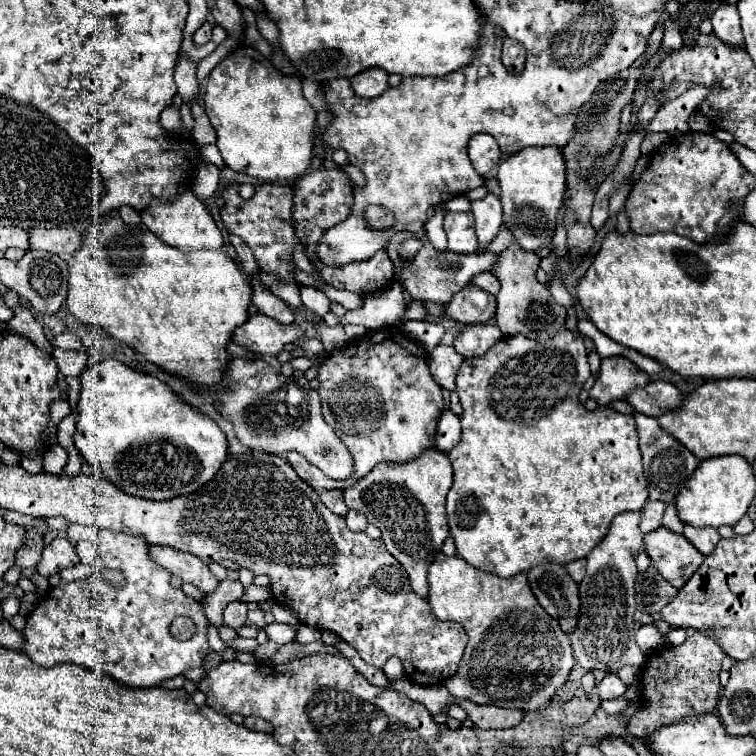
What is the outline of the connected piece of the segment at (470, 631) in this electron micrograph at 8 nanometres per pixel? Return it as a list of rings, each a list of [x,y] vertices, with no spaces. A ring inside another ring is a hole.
[[[437,553],[435,561],[429,565],[427,581],[429,581],[427,599],[431,603],[433,613],[441,621],[461,623],[469,637],[457,673],[445,681],[445,687],[451,691],[451,695],[459,699],[471,699],[475,703],[493,703],[497,707],[521,711],[535,711],[545,707],[549,699],[555,695],[555,689],[565,683],[569,671],[575,665],[575,659],[569,637],[561,631],[559,623],[555,623],[555,619],[551,619],[551,615],[547,615],[543,607],[537,603],[527,583],[527,577],[519,573],[513,575],[511,579],[503,579],[497,577],[495,573],[479,571],[471,563],[463,561],[459,555],[449,557],[445,553]]]

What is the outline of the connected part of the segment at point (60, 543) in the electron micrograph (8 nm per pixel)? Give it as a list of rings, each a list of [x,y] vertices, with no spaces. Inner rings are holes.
[[[55,537],[45,549],[43,549],[43,559],[37,565],[37,571],[45,577],[59,573],[65,567],[73,567],[79,563],[75,545],[63,537]]]

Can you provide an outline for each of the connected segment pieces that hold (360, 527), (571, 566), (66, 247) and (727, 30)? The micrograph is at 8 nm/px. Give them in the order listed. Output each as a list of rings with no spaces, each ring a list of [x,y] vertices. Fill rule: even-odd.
[[[349,509],[347,511],[345,521],[347,521],[347,527],[351,531],[365,531],[365,527],[367,527],[367,519],[359,511],[355,511],[355,509]]]
[[[577,559],[575,563],[567,563],[567,571],[579,583],[583,579],[583,575],[585,575],[585,559]]]
[[[35,227],[29,231],[31,249],[41,249],[69,259],[73,251],[81,247],[81,233],[65,227]]]
[[[721,3],[711,15],[711,23],[713,23],[713,33],[721,41],[725,41],[729,45],[743,45],[743,35],[741,35],[741,27],[739,27],[739,13],[737,13],[735,5]]]

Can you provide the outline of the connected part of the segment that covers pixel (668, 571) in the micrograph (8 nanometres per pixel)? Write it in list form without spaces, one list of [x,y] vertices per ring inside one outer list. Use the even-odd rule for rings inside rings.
[[[667,527],[647,533],[643,547],[659,573],[677,589],[681,589],[703,563],[701,551],[695,549],[683,535],[673,533]]]

